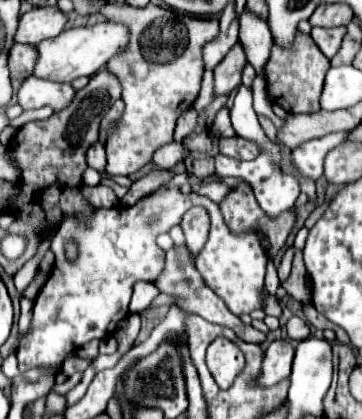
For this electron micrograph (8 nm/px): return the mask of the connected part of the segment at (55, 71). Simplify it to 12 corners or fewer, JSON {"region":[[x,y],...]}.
{"region":[[126,25],[64,29],[36,45],[38,79],[92,77],[128,41]]}

